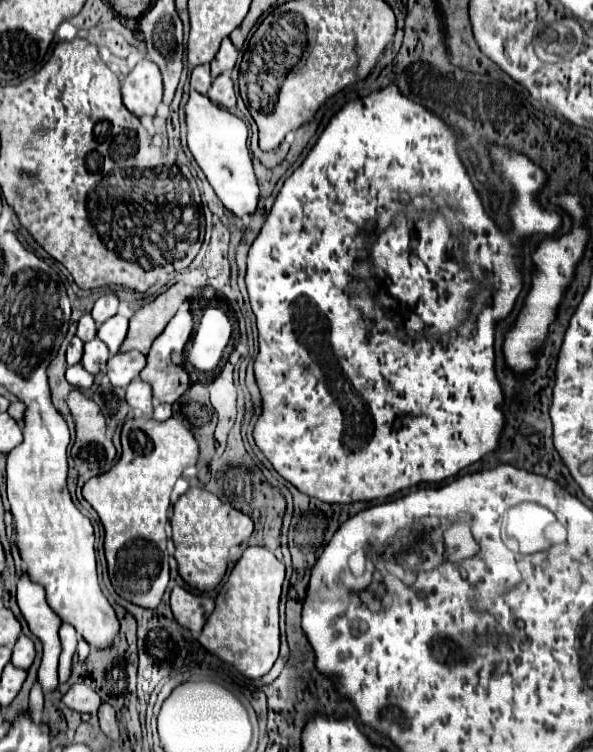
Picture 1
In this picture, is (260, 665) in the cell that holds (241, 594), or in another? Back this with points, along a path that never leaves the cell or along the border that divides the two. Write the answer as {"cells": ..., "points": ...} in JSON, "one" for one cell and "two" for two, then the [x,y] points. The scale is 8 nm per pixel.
{"cells":"one","points":[[257,625]]}

